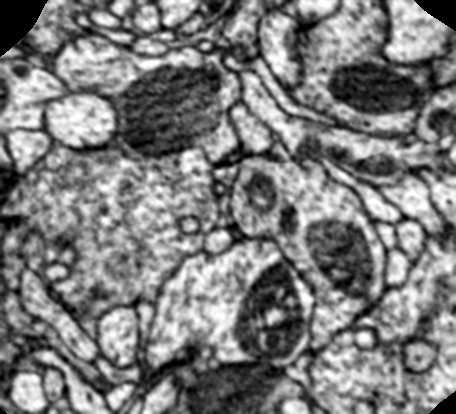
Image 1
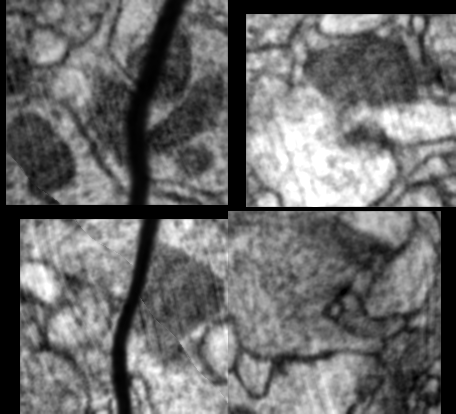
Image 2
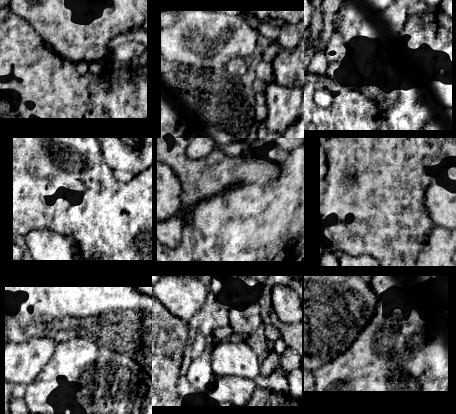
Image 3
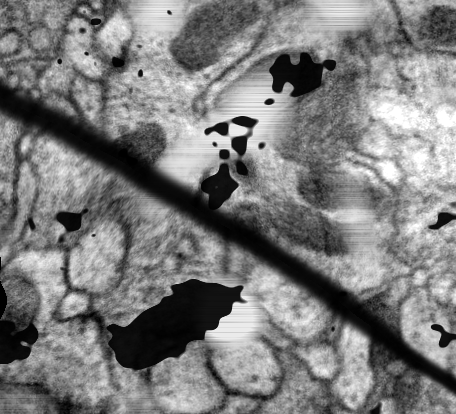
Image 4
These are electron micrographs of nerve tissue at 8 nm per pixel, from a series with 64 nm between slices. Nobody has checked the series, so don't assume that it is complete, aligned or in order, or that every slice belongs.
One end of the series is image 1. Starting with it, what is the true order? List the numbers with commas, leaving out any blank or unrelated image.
1, 2, 4, 3

